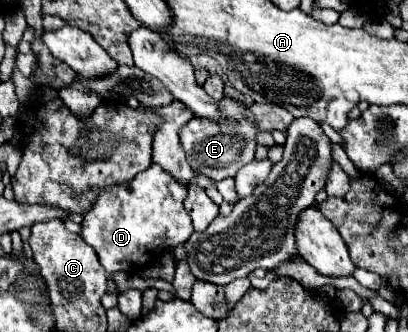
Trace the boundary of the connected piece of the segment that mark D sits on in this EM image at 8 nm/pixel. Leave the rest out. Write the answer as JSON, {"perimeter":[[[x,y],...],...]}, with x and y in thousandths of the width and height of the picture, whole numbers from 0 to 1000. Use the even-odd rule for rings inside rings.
{"perimeter":[[[370,491],[370,503],[346,515],[326,545],[262,569],[238,593],[228,636],[208,642],[203,654],[199,714],[233,750],[248,798],[257,804],[267,858],[262,883],[287,877],[282,846],[272,840],[277,822],[316,822],[326,801],[341,807],[343,798],[360,798],[360,786],[377,789],[390,774],[390,756],[404,759],[409,744],[426,747],[463,720],[473,678],[449,623],[453,587],[458,569],[439,545]],[[338,771],[348,795],[338,795]]]}

